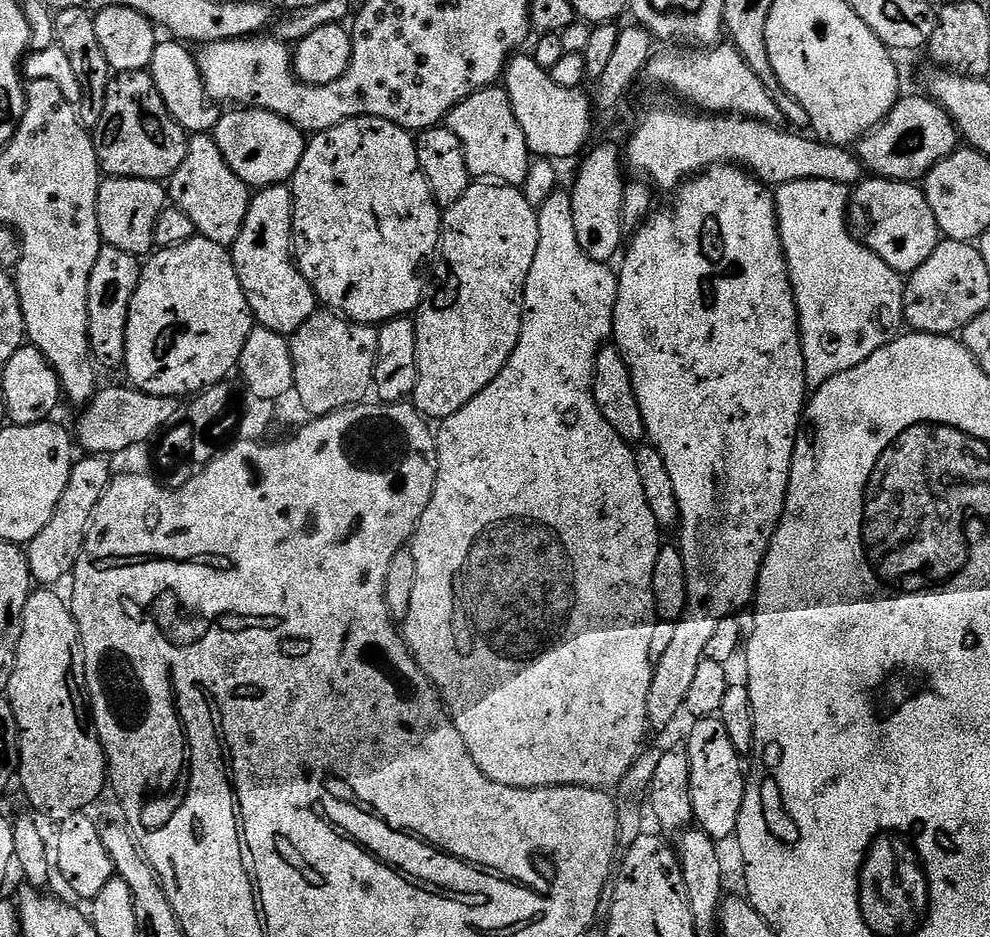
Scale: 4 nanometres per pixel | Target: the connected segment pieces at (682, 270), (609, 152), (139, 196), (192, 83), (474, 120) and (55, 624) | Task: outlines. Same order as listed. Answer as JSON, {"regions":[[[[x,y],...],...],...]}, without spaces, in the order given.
{"regions":[[[[717,164],[715,168],[705,168],[703,172],[685,180],[679,188],[675,189],[674,196],[676,196],[676,201],[672,204],[672,212],[653,211],[652,215],[648,217],[647,222],[627,241],[626,251],[623,253],[623,256],[625,255],[624,261],[622,261],[623,256],[619,261],[619,264],[621,264],[620,268],[618,267],[618,279],[616,282],[618,294],[616,295],[616,305],[614,306],[611,334],[615,348],[620,351],[620,356],[624,359],[628,367],[628,377],[632,379],[634,394],[638,398],[638,406],[642,410],[642,422],[644,423],[644,431],[647,439],[650,441],[651,447],[658,449],[662,454],[662,458],[666,462],[666,470],[670,470],[670,486],[674,486],[674,498],[678,502],[678,510],[680,511],[680,519],[678,521],[680,541],[678,541],[678,547],[684,559],[684,565],[686,566],[686,582],[688,583],[688,605],[686,606],[684,615],[675,621],[676,629],[674,630],[674,638],[670,641],[670,646],[666,649],[666,654],[662,654],[662,658],[655,661],[652,670],[650,694],[648,695],[648,723],[653,729],[666,727],[679,712],[682,712],[688,695],[690,694],[690,686],[694,683],[694,670],[700,665],[701,660],[704,659],[706,642],[710,642],[710,634],[714,634],[714,630],[718,630],[718,622],[722,622],[728,616],[736,616],[737,614],[743,613],[745,609],[747,609],[744,607],[746,607],[747,604],[749,607],[749,605],[753,603],[756,594],[756,583],[760,577],[760,567],[763,566],[768,548],[772,545],[772,536],[776,532],[780,515],[784,513],[784,499],[788,493],[788,479],[790,478],[790,470],[792,469],[792,455],[794,454],[796,438],[804,419],[806,397],[810,392],[808,377],[804,374],[804,355],[802,354],[802,346],[800,345],[800,319],[796,313],[796,299],[792,293],[792,284],[788,281],[788,263],[784,257],[784,247],[780,241],[780,231],[778,230],[775,195],[773,195],[761,181],[757,180],[751,172],[745,170],[743,167],[730,164]]],[[[600,144],[596,149],[594,148],[579,161],[579,164],[581,163],[580,173],[577,174],[576,181],[570,185],[572,209],[574,210],[574,231],[578,233],[578,246],[582,246],[582,250],[591,260],[596,260],[599,264],[608,264],[612,262],[612,259],[614,259],[613,261],[617,259],[622,248],[622,237],[624,236],[622,230],[622,194],[624,193],[626,175],[624,176],[623,170],[620,169],[620,160],[622,164],[621,149],[619,152],[612,144]]],[[[121,176],[101,179],[98,190],[98,230],[101,241],[118,250],[126,250],[126,254],[147,257],[154,248],[154,222],[158,222],[158,214],[162,214],[169,200],[165,185],[158,180]]],[[[171,38],[161,39],[154,50],[150,71],[154,86],[158,86],[158,94],[162,94],[162,102],[166,102],[166,110],[170,110],[172,117],[185,132],[208,134],[215,129],[222,115],[222,108],[210,98],[200,67],[196,64],[196,56],[189,45]]],[[[503,87],[484,88],[481,92],[475,92],[473,96],[467,96],[448,113],[446,126],[456,135],[458,142],[462,142],[469,177],[487,178],[489,181],[509,186],[523,185],[525,178],[528,177],[530,153],[526,146],[526,134],[522,134],[522,126],[518,126],[518,118],[514,118],[514,106],[510,106],[510,98]]],[[[48,586],[37,587],[28,596],[22,618],[22,634],[14,662],[14,678],[6,699],[12,705],[14,718],[20,731],[20,762],[18,784],[24,787],[28,800],[44,816],[59,822],[83,813],[106,788],[106,761],[104,747],[99,739],[90,734],[90,708],[86,703],[86,692],[78,675],[78,661],[81,659],[80,631],[67,599],[64,600]]]]}

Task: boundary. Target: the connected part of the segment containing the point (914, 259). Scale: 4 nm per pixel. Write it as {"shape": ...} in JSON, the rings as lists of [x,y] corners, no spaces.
{"shape":[[[865,178],[851,189],[848,197],[848,227],[857,240],[863,242],[868,249],[886,266],[890,266],[901,274],[911,274],[934,254],[939,246],[942,233],[934,218],[934,210],[930,210],[930,202],[924,197],[923,187],[907,180],[885,180],[883,178]]]}

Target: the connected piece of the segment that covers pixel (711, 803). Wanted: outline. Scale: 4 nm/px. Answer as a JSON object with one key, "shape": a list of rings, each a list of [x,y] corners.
{"shape":[[[705,716],[697,719],[688,736],[686,747],[690,758],[690,798],[692,799],[692,819],[711,840],[723,842],[724,839],[735,837],[738,826],[738,814],[742,810],[744,782],[746,779],[745,765],[740,765],[742,753],[730,742],[730,734],[726,734],[726,726],[716,716]]]}

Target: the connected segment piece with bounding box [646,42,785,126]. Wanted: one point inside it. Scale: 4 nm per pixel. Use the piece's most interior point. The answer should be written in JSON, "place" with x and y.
{"place":[717,80]}

